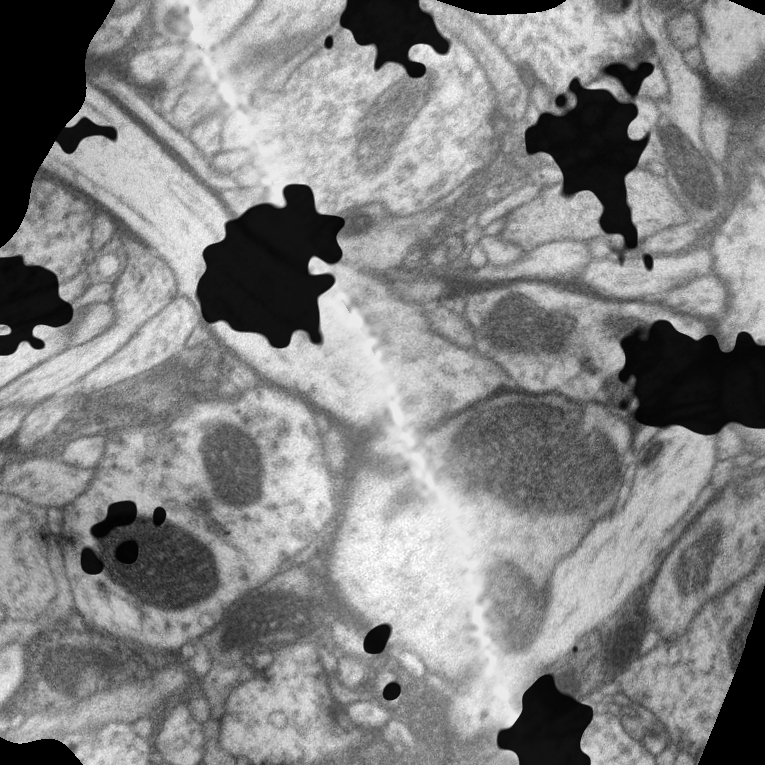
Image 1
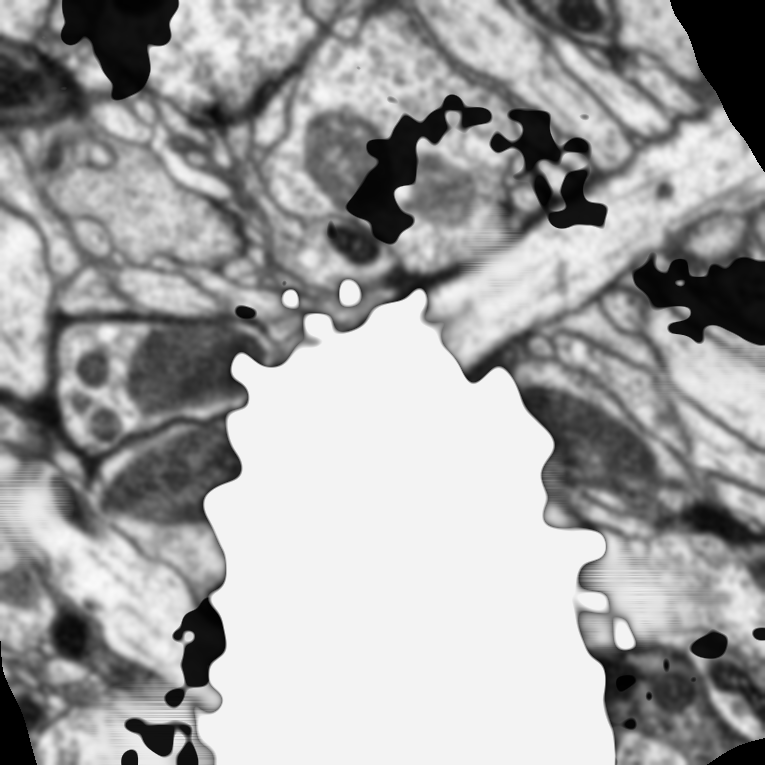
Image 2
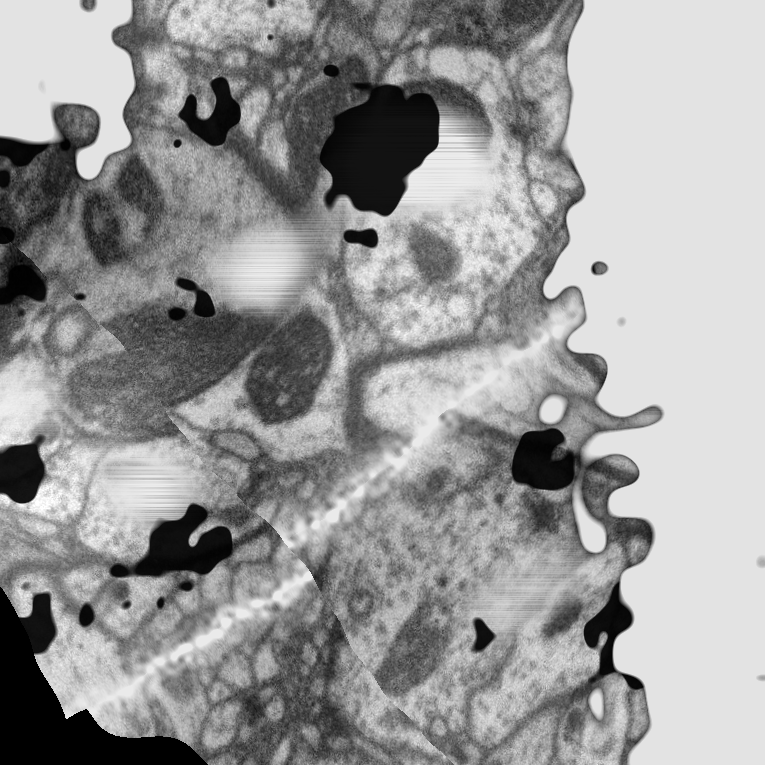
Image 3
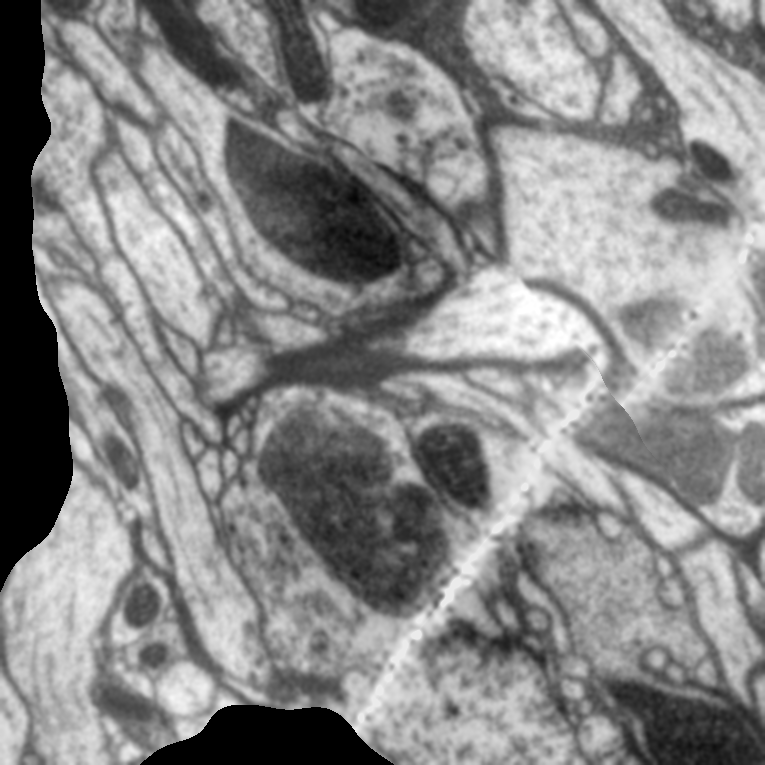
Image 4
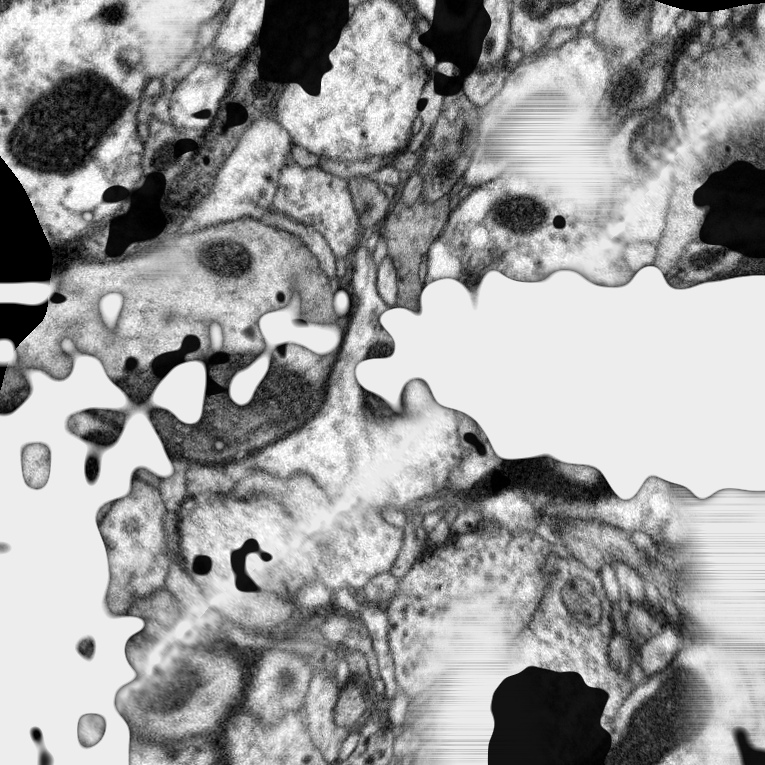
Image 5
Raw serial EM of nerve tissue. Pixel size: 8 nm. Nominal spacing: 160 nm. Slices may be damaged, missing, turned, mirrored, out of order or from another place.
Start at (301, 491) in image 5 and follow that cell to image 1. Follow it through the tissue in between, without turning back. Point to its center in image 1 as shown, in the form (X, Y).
(450, 326)

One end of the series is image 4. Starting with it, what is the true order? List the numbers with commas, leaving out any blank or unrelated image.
4, 2, 1, 3, 5

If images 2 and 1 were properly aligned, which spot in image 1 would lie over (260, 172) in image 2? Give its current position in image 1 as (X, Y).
(481, 152)

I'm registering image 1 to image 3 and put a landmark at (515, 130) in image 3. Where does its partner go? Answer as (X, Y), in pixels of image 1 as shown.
(74, 528)

